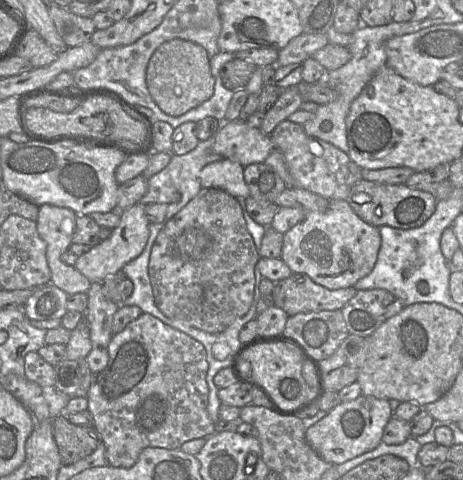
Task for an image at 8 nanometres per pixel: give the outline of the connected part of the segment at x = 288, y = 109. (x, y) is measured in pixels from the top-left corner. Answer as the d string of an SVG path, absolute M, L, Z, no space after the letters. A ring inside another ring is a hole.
M297 85L282 90L274 106L265 113L260 127L261 131L270 136L279 123L299 110L303 102Z

